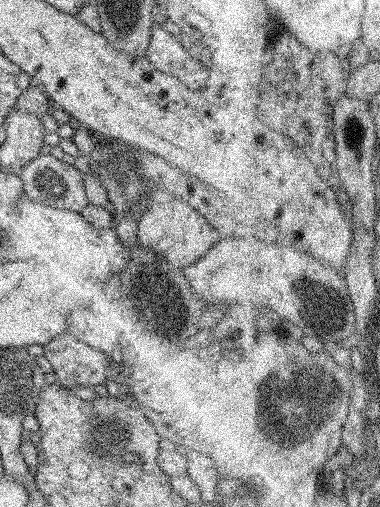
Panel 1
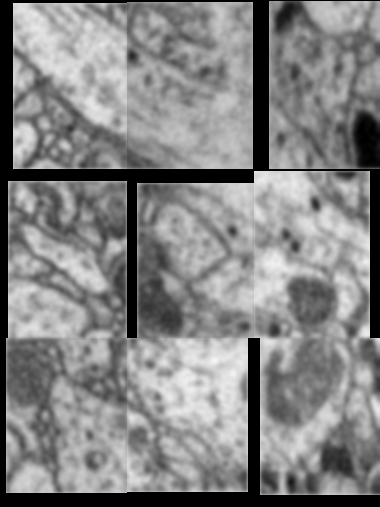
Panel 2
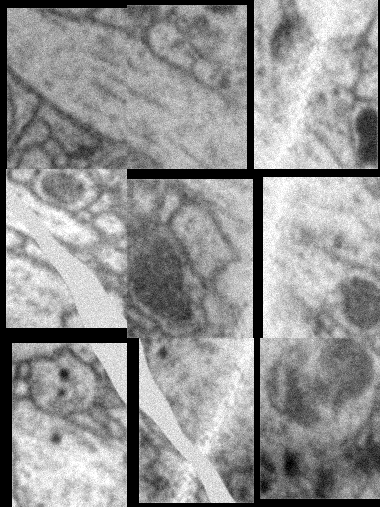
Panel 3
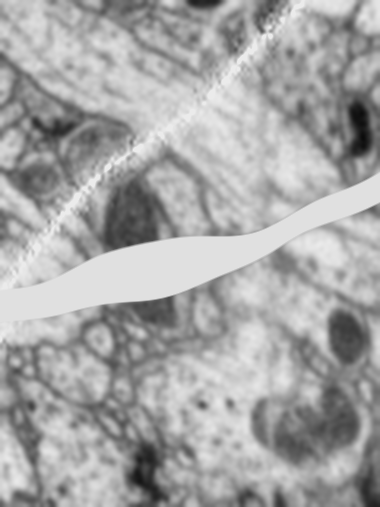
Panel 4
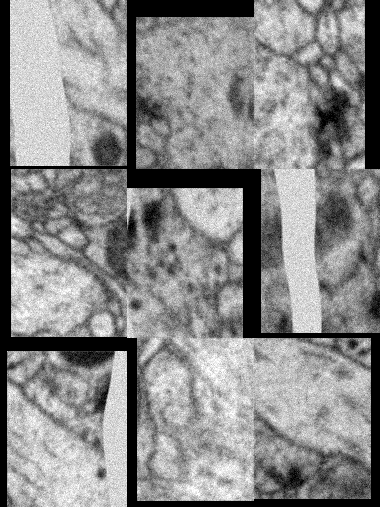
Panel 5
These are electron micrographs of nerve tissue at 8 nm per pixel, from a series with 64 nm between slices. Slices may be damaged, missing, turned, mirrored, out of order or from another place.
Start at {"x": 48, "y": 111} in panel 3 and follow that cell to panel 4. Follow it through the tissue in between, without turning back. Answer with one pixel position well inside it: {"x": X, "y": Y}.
{"x": 53, "y": 117}

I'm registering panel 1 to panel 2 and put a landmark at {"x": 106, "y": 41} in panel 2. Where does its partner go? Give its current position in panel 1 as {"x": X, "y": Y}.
{"x": 105, "y": 54}

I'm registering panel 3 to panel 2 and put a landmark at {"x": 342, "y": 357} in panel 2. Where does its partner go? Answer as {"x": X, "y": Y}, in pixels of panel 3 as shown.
{"x": 374, "y": 365}

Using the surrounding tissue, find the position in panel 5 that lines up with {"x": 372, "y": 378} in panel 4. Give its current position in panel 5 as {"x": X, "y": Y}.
{"x": 374, "y": 180}

